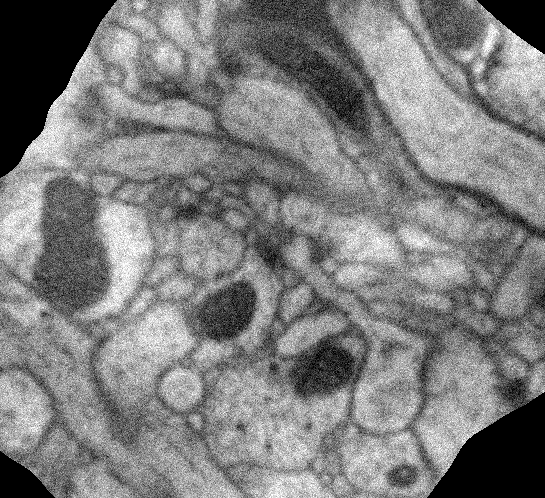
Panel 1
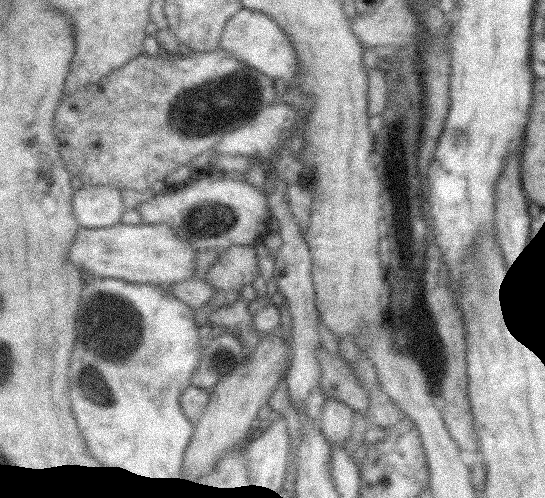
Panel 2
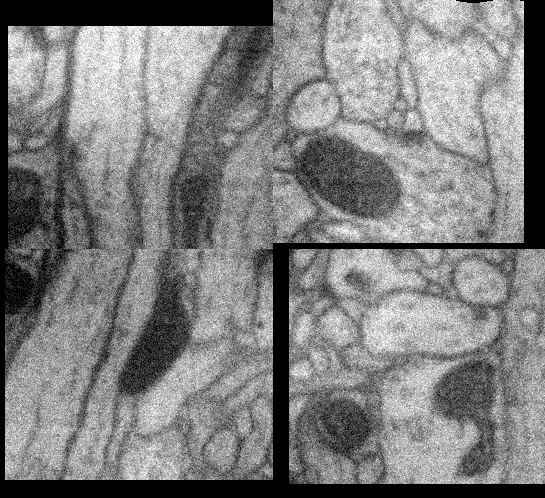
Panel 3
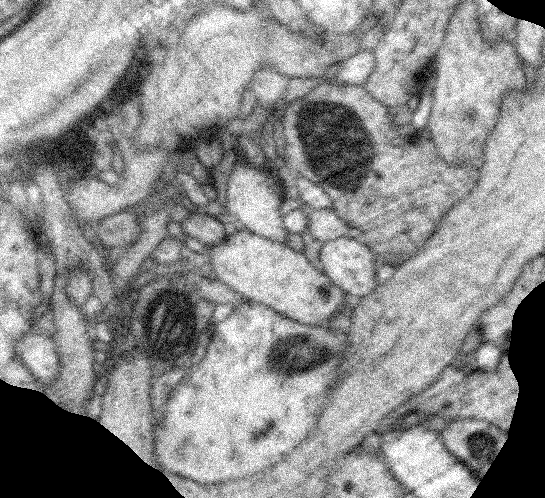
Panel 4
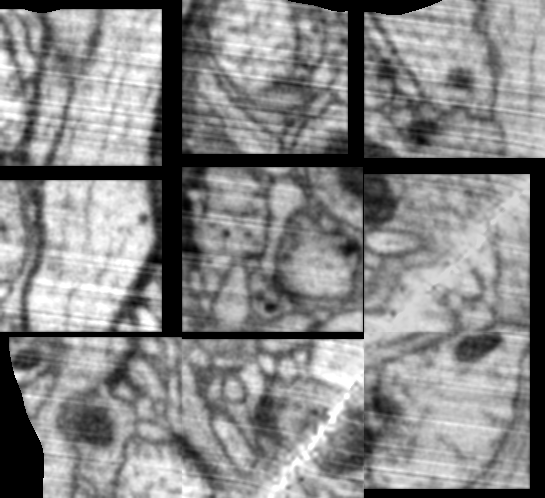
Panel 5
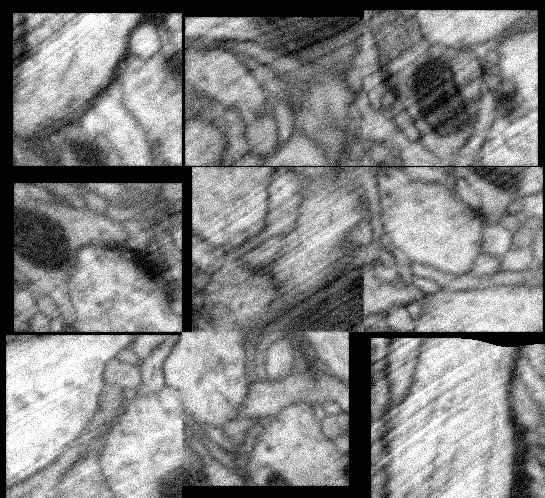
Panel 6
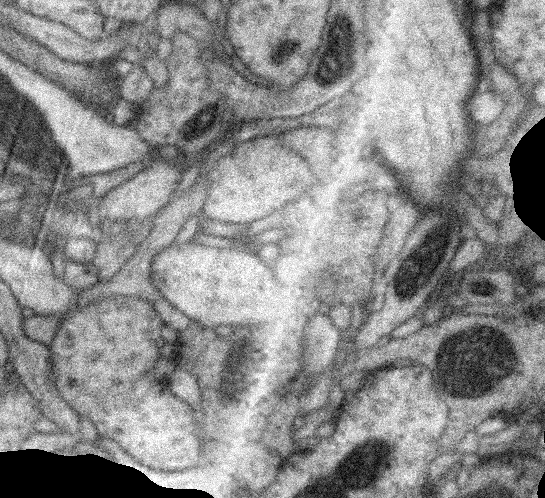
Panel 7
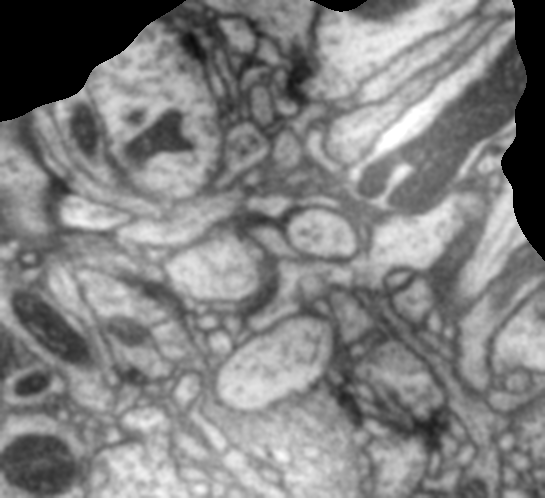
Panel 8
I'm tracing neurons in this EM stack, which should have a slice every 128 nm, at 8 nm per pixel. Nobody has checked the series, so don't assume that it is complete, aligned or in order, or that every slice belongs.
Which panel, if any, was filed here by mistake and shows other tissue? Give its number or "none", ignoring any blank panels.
none

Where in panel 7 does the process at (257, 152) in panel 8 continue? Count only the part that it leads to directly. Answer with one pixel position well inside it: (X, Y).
(338, 60)

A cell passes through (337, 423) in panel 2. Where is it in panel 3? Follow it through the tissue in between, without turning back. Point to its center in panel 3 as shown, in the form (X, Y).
(224, 451)

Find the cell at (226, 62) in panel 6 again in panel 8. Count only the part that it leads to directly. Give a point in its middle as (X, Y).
(322, 232)

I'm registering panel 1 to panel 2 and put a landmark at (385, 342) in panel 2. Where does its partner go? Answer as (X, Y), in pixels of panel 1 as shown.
(272, 72)

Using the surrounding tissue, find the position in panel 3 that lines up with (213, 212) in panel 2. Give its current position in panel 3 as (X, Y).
(371, 276)

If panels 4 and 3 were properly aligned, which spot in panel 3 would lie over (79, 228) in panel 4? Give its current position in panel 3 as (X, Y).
(206, 388)

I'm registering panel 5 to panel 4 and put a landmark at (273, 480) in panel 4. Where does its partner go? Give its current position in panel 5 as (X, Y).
(510, 468)

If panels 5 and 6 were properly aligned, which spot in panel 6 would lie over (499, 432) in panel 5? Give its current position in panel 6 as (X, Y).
(81, 425)

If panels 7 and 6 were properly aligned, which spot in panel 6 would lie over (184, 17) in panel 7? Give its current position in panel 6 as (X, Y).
(297, 381)

